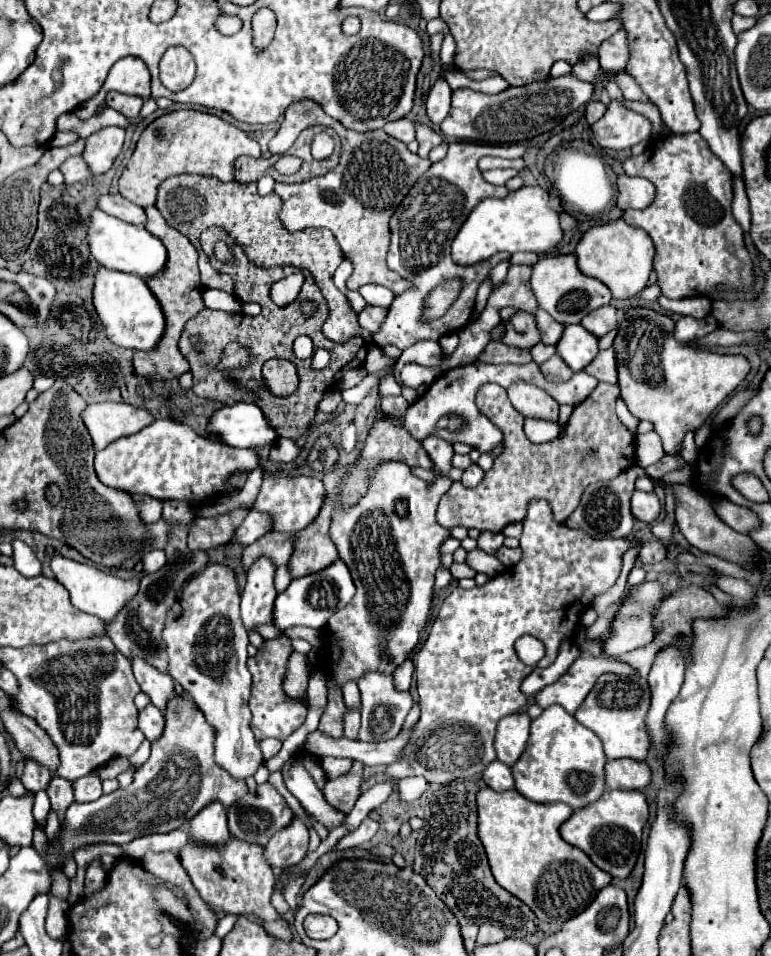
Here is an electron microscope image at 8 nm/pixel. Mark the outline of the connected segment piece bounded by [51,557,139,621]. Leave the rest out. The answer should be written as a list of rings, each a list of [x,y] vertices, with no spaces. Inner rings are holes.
[[[53,557],[51,569],[55,573],[55,579],[69,591],[73,607],[83,611],[83,613],[95,615],[103,621],[113,621],[121,613],[121,609],[125,609],[125,605],[139,591],[139,577],[119,579],[119,577],[105,573],[105,571],[93,567],[93,565],[83,565],[83,563],[77,563],[73,559],[67,559],[67,557]]]

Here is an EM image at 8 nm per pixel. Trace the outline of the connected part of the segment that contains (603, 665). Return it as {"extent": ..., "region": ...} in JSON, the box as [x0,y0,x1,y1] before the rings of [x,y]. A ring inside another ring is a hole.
{"extent":[535,655,636,715],"region":[[[581,655],[567,669],[567,673],[563,673],[559,677],[559,681],[543,687],[535,695],[535,703],[541,709],[557,703],[557,705],[561,705],[565,711],[569,711],[573,715],[577,711],[577,707],[583,703],[583,699],[587,697],[587,693],[597,683],[599,675],[603,675],[607,671],[613,671],[613,673],[619,673],[619,675],[623,673],[623,676],[636,673],[636,670],[631,665],[615,661],[615,659]]]}

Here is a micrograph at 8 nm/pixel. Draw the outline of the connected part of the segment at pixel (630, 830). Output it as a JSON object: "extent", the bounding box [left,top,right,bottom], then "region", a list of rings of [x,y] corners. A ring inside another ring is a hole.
{"extent":[559,791,649,879],"region":[[[605,791],[595,803],[577,809],[565,821],[565,825],[559,827],[559,833],[567,843],[585,851],[599,869],[605,869],[613,877],[625,879],[635,867],[635,861],[641,853],[641,833],[647,817],[649,809],[641,791]]]}

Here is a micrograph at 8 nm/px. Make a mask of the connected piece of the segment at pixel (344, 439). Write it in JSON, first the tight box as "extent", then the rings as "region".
{"extent":[341,423,356,453],"region":[[[351,423],[351,425],[347,425],[347,429],[345,429],[345,431],[343,431],[343,435],[341,435],[341,447],[343,447],[343,449],[349,453],[349,451],[356,446],[356,443],[356,427],[353,423]]]}

